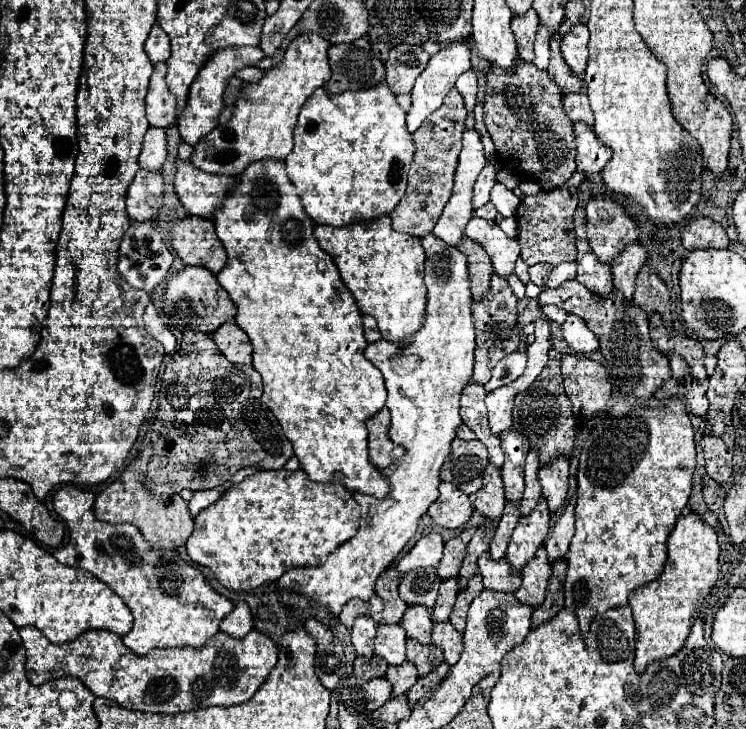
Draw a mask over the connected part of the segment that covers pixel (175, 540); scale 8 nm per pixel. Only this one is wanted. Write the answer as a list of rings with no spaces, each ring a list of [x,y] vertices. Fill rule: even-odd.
[[[144,448],[136,460],[128,464],[128,468],[122,472],[122,476],[112,482],[106,490],[102,490],[96,496],[94,502],[94,516],[98,520],[110,522],[110,524],[134,524],[142,536],[150,542],[152,550],[176,550],[180,544],[184,544],[192,530],[194,520],[188,512],[188,504],[180,498],[180,494],[156,494],[152,488],[148,488],[148,462],[154,452],[150,448]]]

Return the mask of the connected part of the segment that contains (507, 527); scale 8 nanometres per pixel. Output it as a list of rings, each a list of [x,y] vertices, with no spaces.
[[[506,502],[506,508],[504,508],[504,514],[496,526],[496,534],[490,542],[490,556],[494,560],[502,560],[506,556],[506,548],[508,548],[508,542],[510,542],[510,536],[514,532],[514,526],[518,524],[520,520],[520,504],[518,502]]]

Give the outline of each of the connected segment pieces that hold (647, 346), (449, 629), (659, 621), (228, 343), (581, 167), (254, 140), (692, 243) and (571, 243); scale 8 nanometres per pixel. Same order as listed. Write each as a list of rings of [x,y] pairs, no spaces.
[[[568,280],[560,288],[544,288],[542,294],[538,296],[538,304],[540,306],[556,304],[558,308],[564,308],[566,312],[578,314],[586,322],[586,326],[600,340],[600,352],[606,358],[608,374],[620,396],[630,396],[640,402],[648,402],[662,388],[662,384],[670,380],[672,370],[670,370],[668,358],[656,352],[650,340],[646,312],[640,308],[634,308],[632,304],[626,304],[618,290],[612,290],[612,294],[606,300],[602,300],[600,296],[580,286],[580,282]]]
[[[438,622],[432,628],[432,644],[444,652],[444,660],[452,666],[462,654],[462,634],[450,622]]]
[[[694,512],[680,516],[666,544],[668,560],[664,564],[664,572],[654,582],[638,588],[630,596],[630,608],[634,614],[638,634],[634,658],[634,668],[638,674],[642,674],[648,664],[680,652],[690,634],[692,620],[696,620],[704,604],[704,598],[710,594],[720,574],[718,536],[702,520],[702,516]]]
[[[234,322],[222,324],[212,334],[218,350],[232,364],[250,364],[252,362],[252,344],[248,344],[248,336],[244,336],[242,328],[236,328]]]
[[[574,124],[574,136],[576,136],[576,150],[578,150],[576,170],[584,174],[600,172],[612,156],[610,148],[602,146],[596,134],[586,124]]]
[[[316,32],[294,38],[278,66],[268,70],[260,82],[242,88],[232,118],[198,142],[190,162],[204,172],[240,176],[254,162],[268,158],[284,160],[294,148],[294,126],[306,98],[330,80],[328,46],[330,44]]]
[[[710,218],[692,220],[682,232],[682,246],[688,252],[700,248],[728,248],[728,244],[730,240],[726,236],[726,230]]]
[[[552,190],[552,192],[538,192],[536,196],[524,196],[516,214],[518,220],[518,242],[520,242],[520,256],[526,262],[526,266],[534,266],[538,262],[546,262],[552,266],[558,266],[562,262],[576,260],[576,236],[574,236],[574,212],[578,206],[578,198],[572,196],[570,190]]]

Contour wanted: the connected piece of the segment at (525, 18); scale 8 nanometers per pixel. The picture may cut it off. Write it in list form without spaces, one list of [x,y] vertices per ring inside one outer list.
[[[532,8],[526,14],[512,18],[512,32],[516,36],[518,52],[520,52],[520,58],[524,62],[532,62],[534,60],[536,28],[538,28],[538,16],[536,16],[536,12]]]

